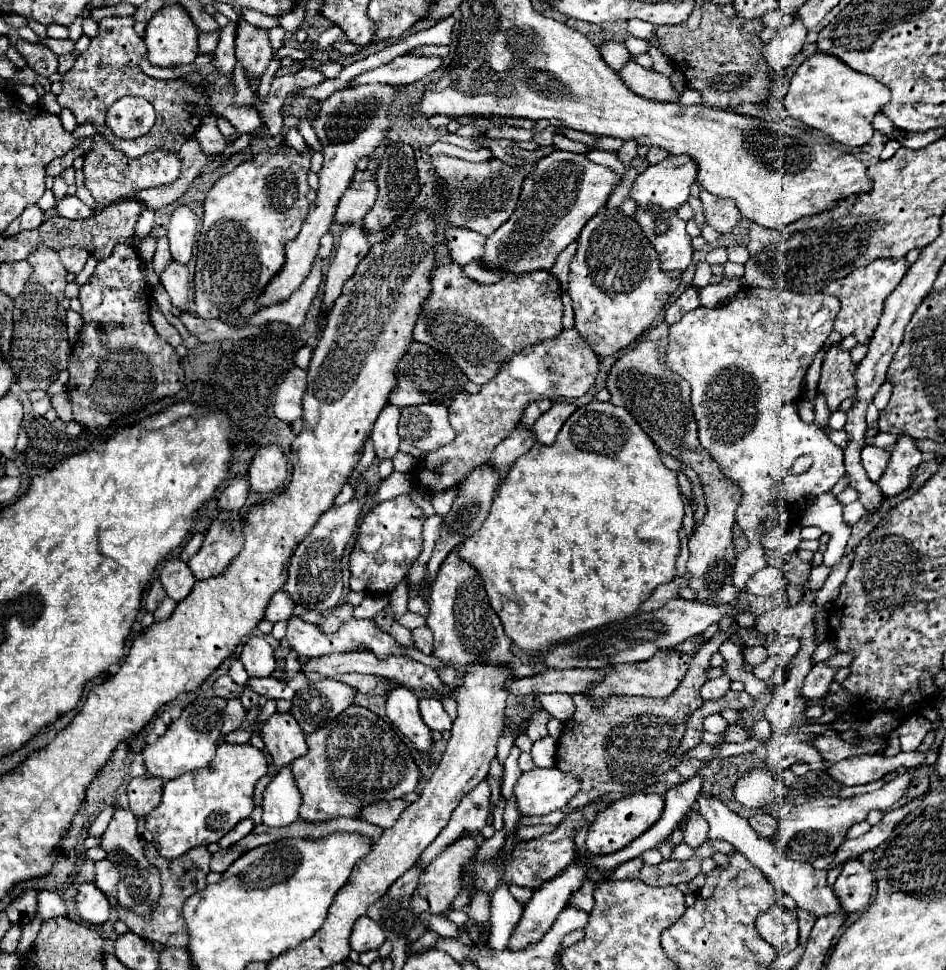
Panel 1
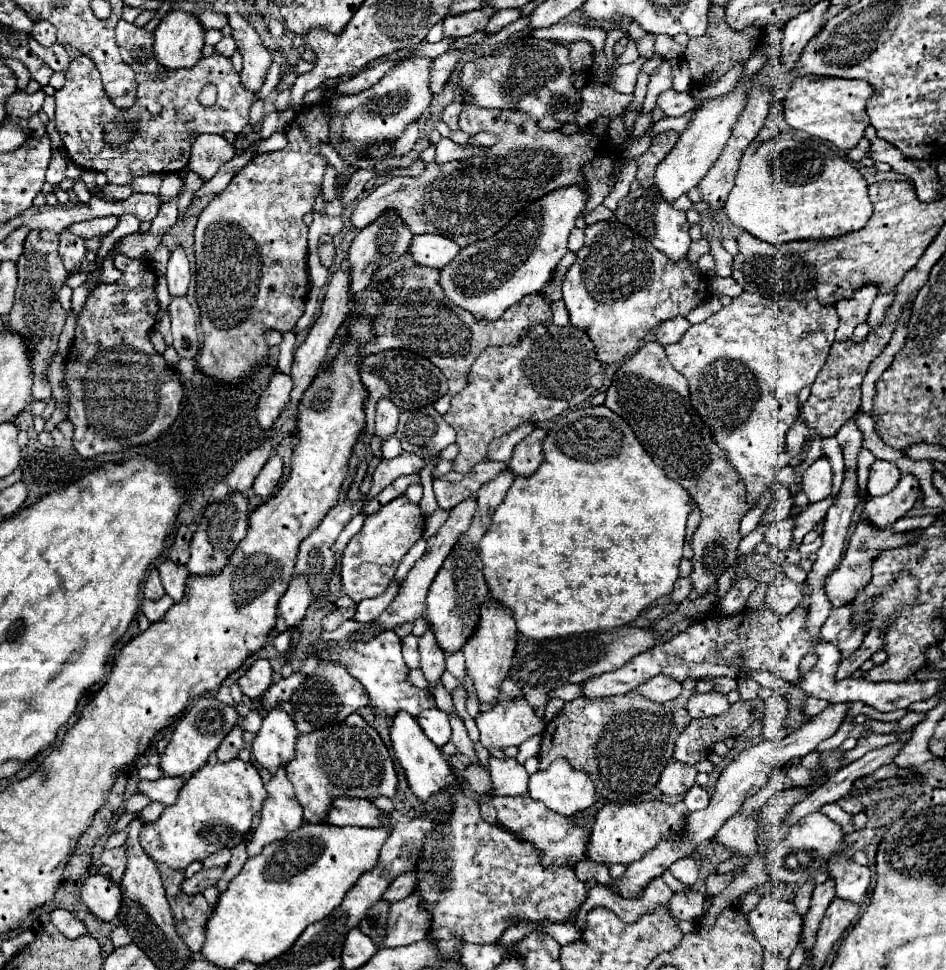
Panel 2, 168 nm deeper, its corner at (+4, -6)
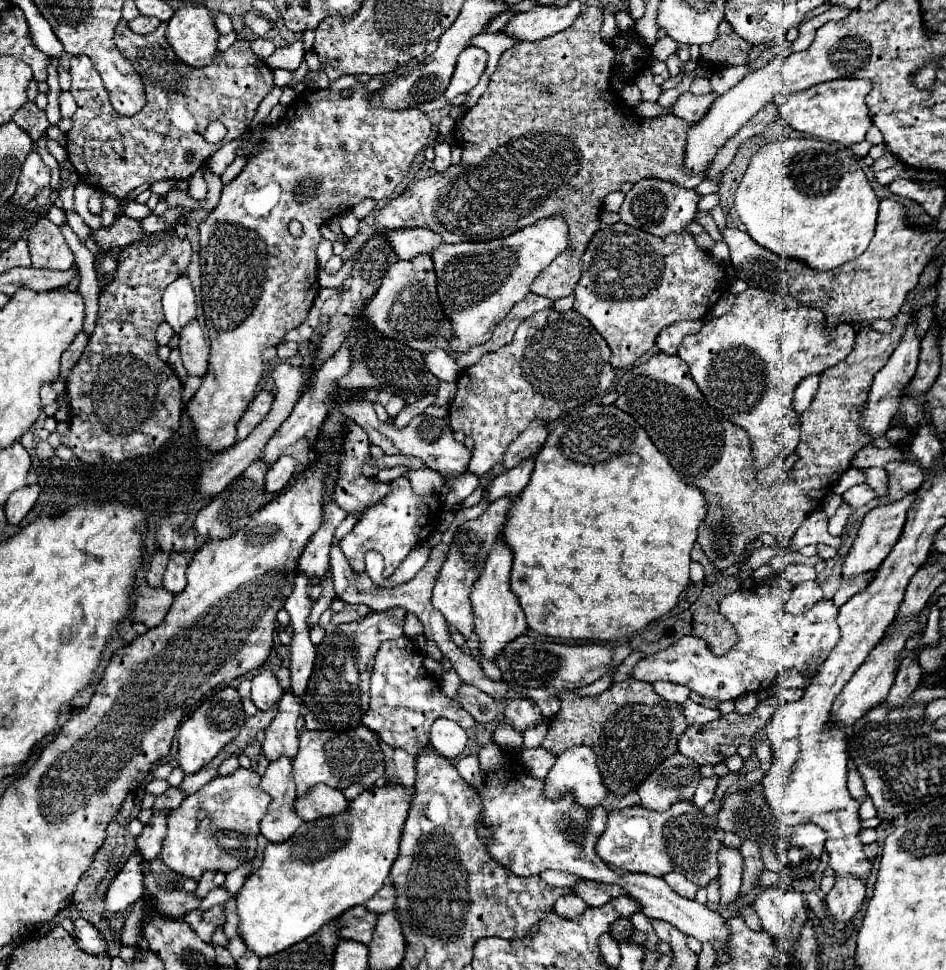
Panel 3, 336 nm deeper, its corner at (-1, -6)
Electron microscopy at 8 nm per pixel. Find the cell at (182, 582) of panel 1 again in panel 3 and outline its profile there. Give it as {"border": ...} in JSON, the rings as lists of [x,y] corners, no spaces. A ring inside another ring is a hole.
{"border":[[[171,554],[171,560],[163,574],[163,588],[169,590],[171,594],[183,592],[187,586],[185,570],[187,570],[187,558],[183,554]]]}

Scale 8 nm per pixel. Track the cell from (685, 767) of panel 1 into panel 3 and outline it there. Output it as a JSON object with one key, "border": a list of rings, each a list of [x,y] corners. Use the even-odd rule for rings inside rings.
{"border":[[[677,752],[637,788],[639,804],[651,810],[667,810],[675,802],[691,800],[699,780],[699,764]]]}

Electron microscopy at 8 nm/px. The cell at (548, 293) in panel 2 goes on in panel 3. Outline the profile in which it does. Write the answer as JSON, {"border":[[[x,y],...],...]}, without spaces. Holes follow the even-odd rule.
{"border":[[[587,8],[567,30],[545,40],[519,42],[505,50],[499,58],[497,70],[489,78],[485,94],[455,124],[455,140],[463,150],[463,160],[457,166],[449,166],[445,172],[417,180],[415,186],[403,190],[397,198],[387,200],[379,210],[375,210],[375,228],[427,228],[439,234],[447,244],[485,242],[505,238],[507,234],[513,234],[539,218],[561,212],[569,224],[569,246],[575,250],[573,254],[565,250],[561,256],[557,256],[547,270],[537,276],[535,284],[531,284],[531,292],[555,302],[557,298],[565,298],[575,290],[581,276],[581,254],[593,232],[601,228],[599,214],[603,210],[603,198],[609,192],[619,190],[625,182],[635,184],[643,178],[667,180],[689,190],[703,182],[705,176],[693,178],[681,168],[685,156],[687,122],[673,114],[639,118],[611,90],[609,74],[613,70],[615,50],[609,44],[603,44],[599,36],[601,22],[603,10]],[[545,86],[551,90],[549,94],[543,92]]]}

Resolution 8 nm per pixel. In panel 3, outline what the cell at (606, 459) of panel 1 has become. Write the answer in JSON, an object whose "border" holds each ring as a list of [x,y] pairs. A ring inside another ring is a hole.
{"border":[[[593,404],[579,412],[569,412],[559,416],[551,426],[555,426],[541,452],[535,456],[535,470],[531,474],[531,482],[515,496],[513,506],[507,514],[507,520],[501,528],[501,538],[513,552],[513,568],[511,568],[511,590],[519,596],[519,604],[527,616],[527,626],[539,634],[555,636],[555,638],[573,638],[573,640],[595,640],[595,642],[613,642],[621,636],[633,634],[645,628],[651,620],[667,614],[675,604],[679,594],[685,590],[689,582],[689,564],[691,564],[691,548],[697,538],[697,528],[705,518],[705,498],[703,494],[681,482],[677,472],[671,468],[669,460],[657,450],[645,430],[617,406]]]}

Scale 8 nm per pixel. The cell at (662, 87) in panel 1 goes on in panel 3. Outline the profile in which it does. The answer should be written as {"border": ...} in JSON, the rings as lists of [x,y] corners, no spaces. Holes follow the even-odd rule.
{"border":[[[685,92],[673,104],[673,114],[679,116],[679,118],[683,118],[683,120],[687,120],[689,124],[695,124],[695,122],[699,122],[705,116],[705,112],[715,102],[715,98],[717,98],[715,92],[709,92],[705,96],[697,96],[693,92]]]}

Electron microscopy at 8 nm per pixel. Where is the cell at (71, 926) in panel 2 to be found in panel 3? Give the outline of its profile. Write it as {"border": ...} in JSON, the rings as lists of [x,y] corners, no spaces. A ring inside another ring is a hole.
{"border":[[[77,918],[77,920],[73,920],[73,924],[75,924],[77,944],[79,944],[81,950],[93,952],[93,954],[105,952],[105,948],[107,948],[105,938],[103,938],[103,934],[91,922],[87,922],[83,918]]]}

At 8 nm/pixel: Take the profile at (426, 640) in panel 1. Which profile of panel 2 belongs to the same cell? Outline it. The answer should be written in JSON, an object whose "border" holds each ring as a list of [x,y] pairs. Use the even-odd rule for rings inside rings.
{"border":[[[428,630],[420,642],[418,642],[418,650],[420,650],[420,670],[424,672],[426,680],[430,682],[430,692],[434,690],[436,680],[442,676],[442,672],[446,670],[446,654],[440,650],[434,632]]]}

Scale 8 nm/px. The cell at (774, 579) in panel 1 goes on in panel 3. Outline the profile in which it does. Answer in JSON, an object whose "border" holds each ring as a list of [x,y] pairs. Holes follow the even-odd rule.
{"border":[[[803,582],[793,588],[793,592],[785,604],[785,610],[791,614],[801,614],[801,612],[807,612],[821,598],[823,598],[823,592],[817,582]]]}

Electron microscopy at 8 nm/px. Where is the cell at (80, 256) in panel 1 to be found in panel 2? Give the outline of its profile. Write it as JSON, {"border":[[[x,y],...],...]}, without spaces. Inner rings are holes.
{"border":[[[64,230],[60,234],[60,248],[58,248],[62,260],[64,260],[64,266],[68,272],[74,272],[76,266],[84,260],[84,252],[86,252],[86,244],[80,236],[74,236],[70,234],[68,230]]]}

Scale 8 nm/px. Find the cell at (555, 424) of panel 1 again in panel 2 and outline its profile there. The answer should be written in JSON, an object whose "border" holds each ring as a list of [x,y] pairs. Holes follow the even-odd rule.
{"border":[[[534,428],[524,440],[520,440],[514,448],[512,458],[508,460],[508,470],[514,476],[532,476],[542,462],[542,440],[546,430]]]}

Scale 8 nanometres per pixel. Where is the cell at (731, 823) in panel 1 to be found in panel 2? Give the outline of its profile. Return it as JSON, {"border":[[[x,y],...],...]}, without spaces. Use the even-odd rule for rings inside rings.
{"border":[[[694,784],[694,786],[690,788],[690,792],[684,796],[682,802],[686,804],[688,810],[702,810],[704,806],[708,806],[708,800],[710,800],[708,790],[702,788],[702,786],[698,786],[698,784]]]}

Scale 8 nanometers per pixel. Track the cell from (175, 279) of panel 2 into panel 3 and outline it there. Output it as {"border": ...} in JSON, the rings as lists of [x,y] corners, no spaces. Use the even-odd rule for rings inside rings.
{"border":[[[179,276],[173,284],[167,286],[165,294],[163,294],[163,312],[165,312],[165,320],[171,324],[171,328],[179,334],[181,328],[193,320],[197,314],[197,298],[195,298],[195,290],[191,286],[189,276]]]}

